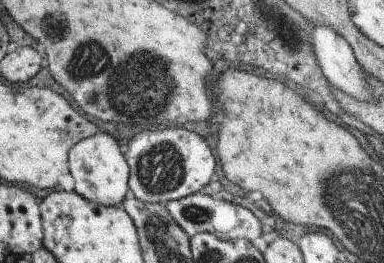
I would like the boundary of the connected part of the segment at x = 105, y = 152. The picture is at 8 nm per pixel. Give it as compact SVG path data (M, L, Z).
M96 132L72 147L70 171L74 177L75 192L98 205L121 206L128 193L128 162L122 157L118 143L110 134Z

